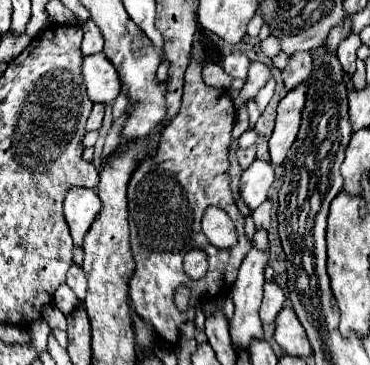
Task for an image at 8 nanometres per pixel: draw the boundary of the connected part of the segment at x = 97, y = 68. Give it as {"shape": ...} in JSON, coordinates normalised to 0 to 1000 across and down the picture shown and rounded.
{"shape":[[[278,145],[224,156],[219,184],[224,184],[230,238],[251,282],[300,282],[322,260],[327,249],[322,205]]]}

